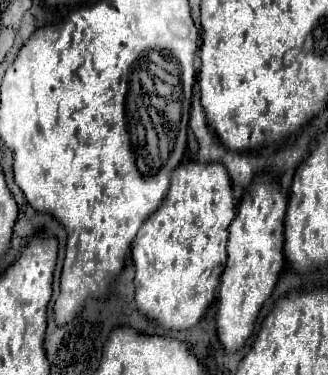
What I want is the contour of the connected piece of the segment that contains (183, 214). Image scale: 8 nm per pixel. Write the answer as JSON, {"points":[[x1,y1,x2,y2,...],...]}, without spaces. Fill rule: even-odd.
{"points":[[186,162,172,172,166,198,158,210,144,220,132,244,132,260,136,266,136,306,142,316,156,320,156,324,162,324,170,330,186,330,198,324,208,306,216,300,226,262,226,230,234,216,236,206,232,198,232,184,224,166]]}

